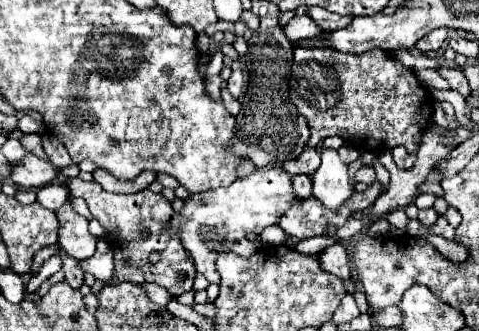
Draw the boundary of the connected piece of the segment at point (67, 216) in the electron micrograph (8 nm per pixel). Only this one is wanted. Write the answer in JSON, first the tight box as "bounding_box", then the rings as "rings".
{"bounding_box":[57,203,97,261],"rings":[[[65,203],[57,211],[59,219],[59,245],[69,257],[75,257],[77,261],[85,261],[95,255],[97,237],[89,233],[89,221],[81,215],[77,215],[69,203]]]}

